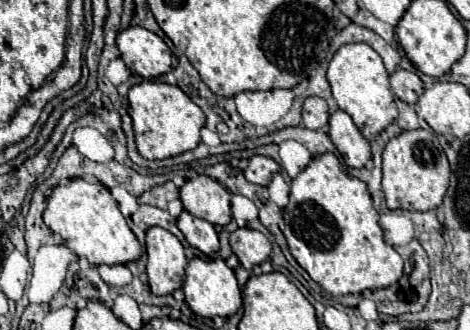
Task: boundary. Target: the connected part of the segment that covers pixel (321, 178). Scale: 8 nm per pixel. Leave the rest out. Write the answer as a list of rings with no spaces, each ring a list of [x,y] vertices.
[[[334,154],[312,158],[312,162],[292,180],[290,186],[290,202],[284,208],[284,214],[290,220],[292,234],[286,234],[286,240],[292,256],[314,282],[318,282],[332,296],[344,296],[360,294],[364,290],[388,288],[396,284],[396,280],[400,280],[404,262],[400,260],[400,254],[382,238],[382,228],[378,226],[378,210],[372,204],[366,184],[354,176],[348,176]]]

